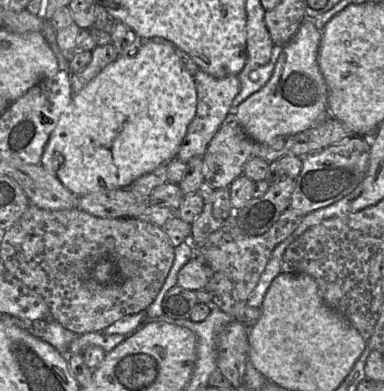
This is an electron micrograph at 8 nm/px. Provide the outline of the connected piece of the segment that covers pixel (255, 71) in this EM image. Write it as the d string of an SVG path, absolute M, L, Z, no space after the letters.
M273 45L270 61L263 66L248 60L238 74L240 80L240 91L234 98L231 110L237 108L250 95L259 91L271 78L275 64L280 56L284 46Z

